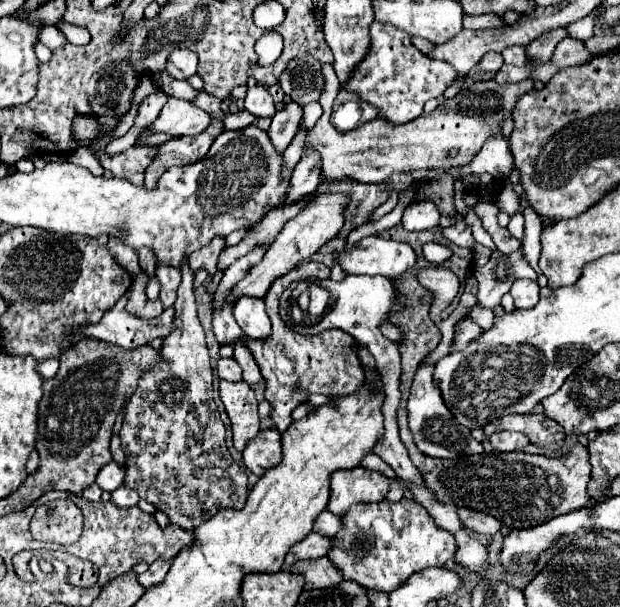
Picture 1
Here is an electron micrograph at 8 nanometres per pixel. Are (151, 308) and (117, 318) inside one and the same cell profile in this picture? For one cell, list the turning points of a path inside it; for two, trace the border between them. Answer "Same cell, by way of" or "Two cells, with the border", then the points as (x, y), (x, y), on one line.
Two cells, with the border (130, 288), (131, 294), (127, 302), (127, 312), (129, 314), (137, 318), (151, 319), (160, 316), (164, 309)

